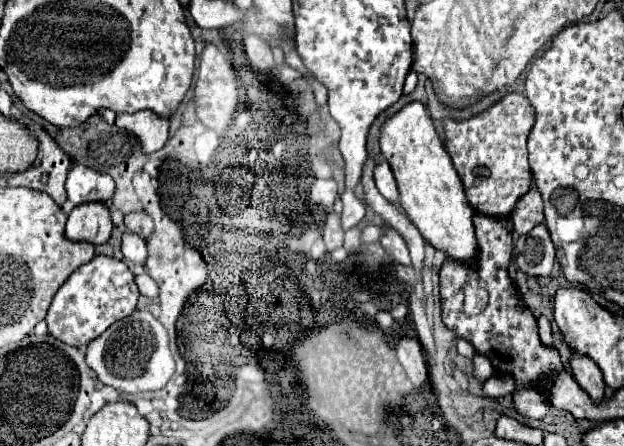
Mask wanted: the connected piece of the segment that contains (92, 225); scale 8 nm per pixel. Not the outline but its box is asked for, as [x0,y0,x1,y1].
[64,204,112,246]

